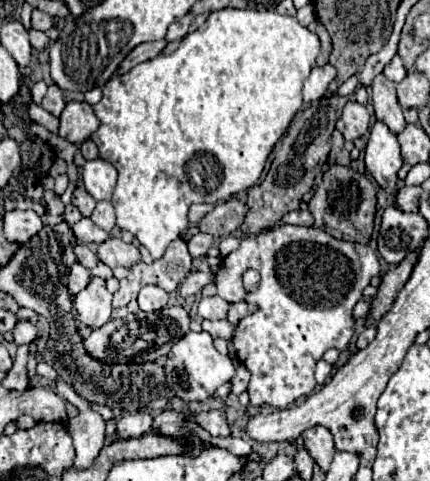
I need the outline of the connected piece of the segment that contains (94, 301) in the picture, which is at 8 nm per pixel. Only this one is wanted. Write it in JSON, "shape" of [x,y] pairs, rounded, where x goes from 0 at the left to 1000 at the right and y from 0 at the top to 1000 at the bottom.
{"shape":[[[212,578],[207,595],[174,615],[170,636],[179,665],[207,682],[235,682],[258,665],[258,615],[235,578]]]}

